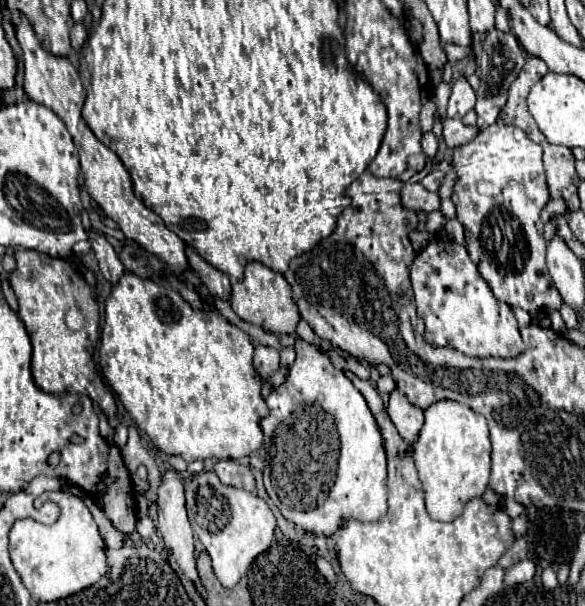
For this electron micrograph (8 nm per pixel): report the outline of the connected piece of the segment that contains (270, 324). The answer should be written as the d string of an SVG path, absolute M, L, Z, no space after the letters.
M249 262L245 266L243 280L231 282L229 304L241 320L251 322L255 326L263 326L265 330L271 330L277 334L293 334L295 326L301 318L297 312L297 306L291 300L291 288L287 284L287 280L283 278L283 274L273 272L271 268L263 266L261 262Z

